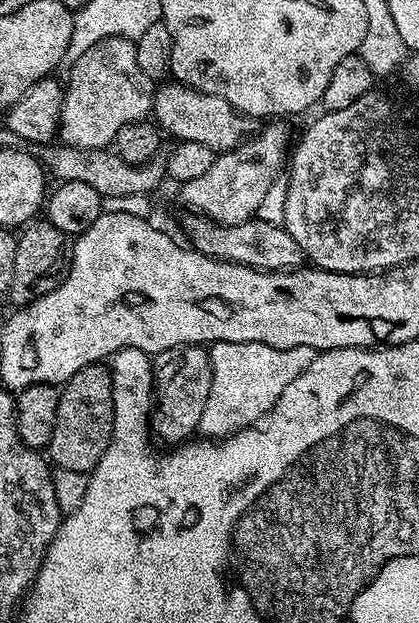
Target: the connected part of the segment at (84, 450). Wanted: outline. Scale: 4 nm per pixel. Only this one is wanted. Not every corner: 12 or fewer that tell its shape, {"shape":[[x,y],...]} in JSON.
{"shape":[[106,363],[62,385],[55,468],[90,473],[113,430]]}

